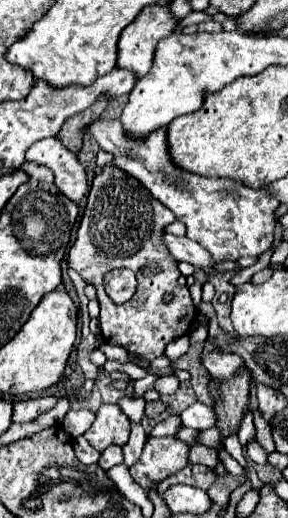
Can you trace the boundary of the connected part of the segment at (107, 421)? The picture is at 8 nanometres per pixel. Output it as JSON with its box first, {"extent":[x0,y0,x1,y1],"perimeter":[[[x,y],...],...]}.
{"extent":[84,404,130,452],"perimeter":[[[102,404],[100,410],[96,412],[94,424],[84,432],[84,438],[90,442],[94,450],[102,452],[112,444],[124,446],[128,442],[128,434],[130,434],[130,420],[118,408],[118,404]]]}

